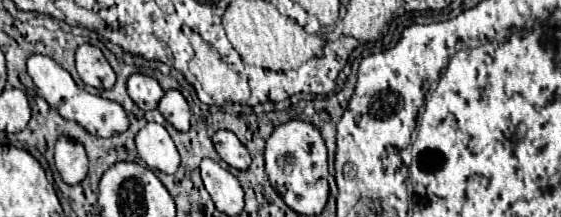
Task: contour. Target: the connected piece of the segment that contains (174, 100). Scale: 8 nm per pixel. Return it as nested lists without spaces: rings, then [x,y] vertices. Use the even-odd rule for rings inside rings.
[[[177,89],[165,91],[157,109],[165,117],[165,121],[171,123],[177,131],[187,131],[189,129],[191,111],[189,111],[189,105],[187,105],[185,97],[181,95],[181,91],[177,91]]]

